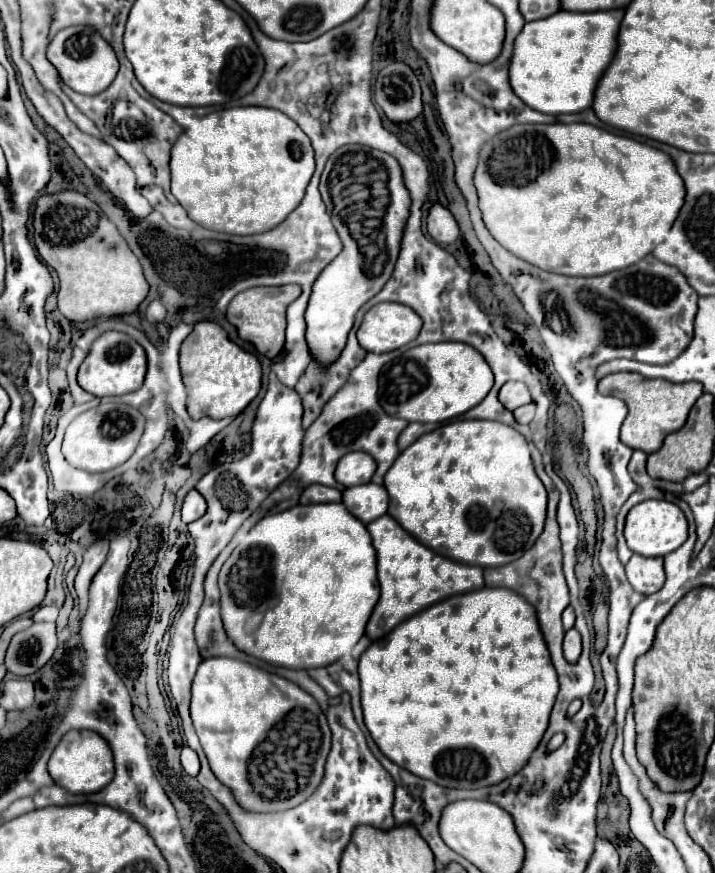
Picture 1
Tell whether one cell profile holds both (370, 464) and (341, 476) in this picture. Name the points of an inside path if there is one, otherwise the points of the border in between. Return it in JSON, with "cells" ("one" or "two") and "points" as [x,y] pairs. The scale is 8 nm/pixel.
{"cells":"one","points":[[344,480]]}

